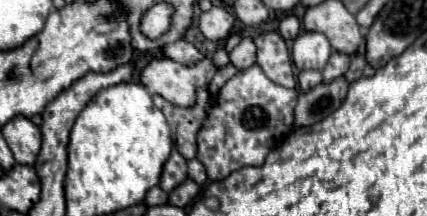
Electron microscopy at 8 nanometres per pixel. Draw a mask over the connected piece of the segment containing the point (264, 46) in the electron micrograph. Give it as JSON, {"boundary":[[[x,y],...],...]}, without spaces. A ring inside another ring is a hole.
{"boundary":[[[262,33],[254,39],[256,43],[256,63],[262,67],[268,79],[284,87],[296,87],[292,75],[292,61],[284,39],[278,33]]]}

